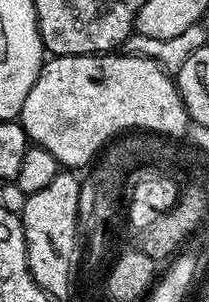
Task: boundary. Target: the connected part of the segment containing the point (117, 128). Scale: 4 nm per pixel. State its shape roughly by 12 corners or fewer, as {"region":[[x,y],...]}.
{"region":[[127,53],[49,58],[19,123],[61,168],[190,127],[175,78]]}

